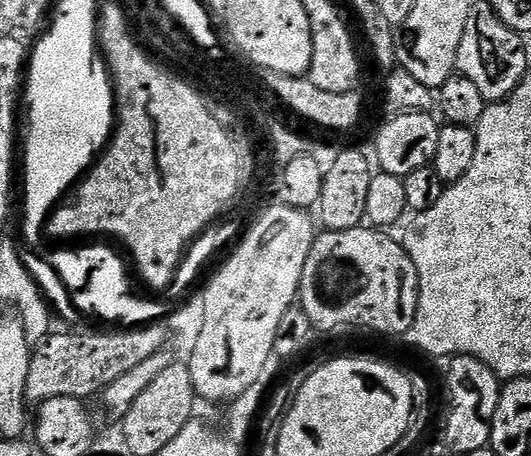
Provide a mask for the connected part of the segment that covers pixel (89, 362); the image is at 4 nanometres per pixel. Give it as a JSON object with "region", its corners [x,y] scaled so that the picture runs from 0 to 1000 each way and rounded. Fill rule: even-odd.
{"region":[[[288,706],[277,715],[249,715],[239,724],[226,724],[234,728],[113,728],[107,726],[104,732],[92,735],[89,741],[73,748],[66,757],[60,792],[56,794],[56,829],[49,829],[49,864],[53,866],[55,879],[62,888],[73,890],[83,879],[94,873],[147,873],[149,877],[164,879],[166,868],[186,871],[194,862],[196,853],[207,846],[207,838],[222,838],[222,829],[230,829],[230,820],[237,820],[250,807],[250,803],[262,803],[275,785],[282,785],[286,776],[298,776],[299,772],[311,770],[313,757],[309,754],[316,746],[316,728],[309,721],[311,713],[301,706]]]}

